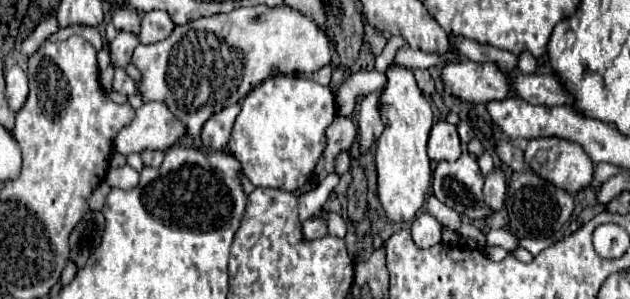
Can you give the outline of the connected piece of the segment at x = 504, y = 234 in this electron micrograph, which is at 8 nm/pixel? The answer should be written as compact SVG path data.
M506 229L486 231L486 233L484 233L484 241L486 241L486 245L500 245L500 247L504 247L506 251L518 247L516 237L514 237L510 231L506 231Z

